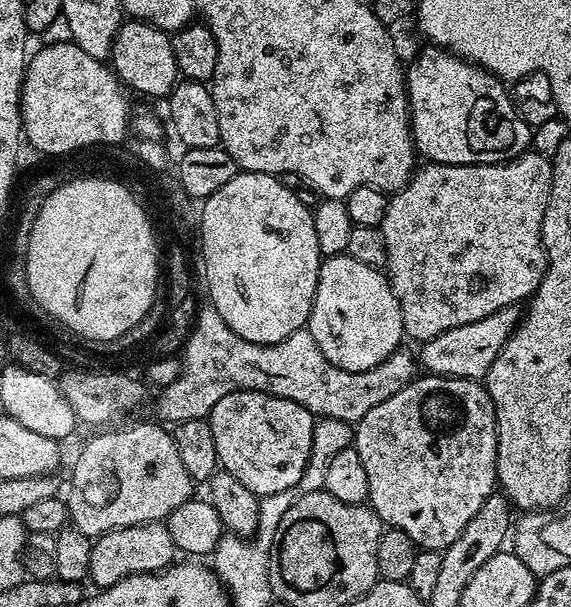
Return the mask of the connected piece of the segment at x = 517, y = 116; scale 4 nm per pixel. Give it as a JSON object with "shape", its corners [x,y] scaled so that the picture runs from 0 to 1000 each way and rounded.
{"shape":[[[753,79],[748,89],[739,89],[725,102],[725,110],[716,110],[711,124],[711,147],[718,157],[718,211],[725,229],[725,244],[741,262],[753,267],[769,267],[779,273],[839,273],[841,270],[862,270],[863,267],[891,267],[897,260],[909,260],[911,255],[923,252],[932,241],[932,209],[928,203],[919,201],[914,188],[907,183],[902,163],[886,150],[888,137],[870,122],[790,86],[781,79]]]}

